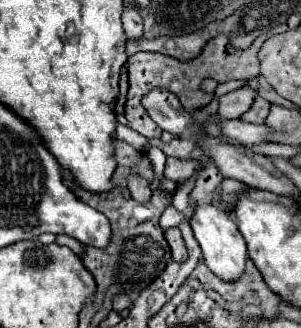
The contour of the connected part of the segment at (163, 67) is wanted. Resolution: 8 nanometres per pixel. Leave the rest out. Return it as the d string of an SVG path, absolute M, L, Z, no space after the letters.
M267 33L267 37L259 37L257 41L253 41L253 45L249 49L233 49L229 45L227 37L217 35L203 47L201 55L191 61L179 61L179 59L163 55L163 53L135 53L133 57L127 59L127 63L123 65L123 71L121 71L121 83L119 83L121 95L117 99L117 121L135 129L137 133L141 133L145 137L159 137L161 129L153 123L153 119L141 105L141 99L145 93L149 93L155 87L177 91L177 97L181 99L183 107L189 113L193 113L197 107L211 103L211 95L201 93L201 89L199 89L199 85L205 77L221 77L221 81L227 81L227 79L231 79L231 71L233 71L233 77L237 77L237 79L247 79L247 77L259 75L257 53L259 53L263 41L269 39L271 35L273 33Z

